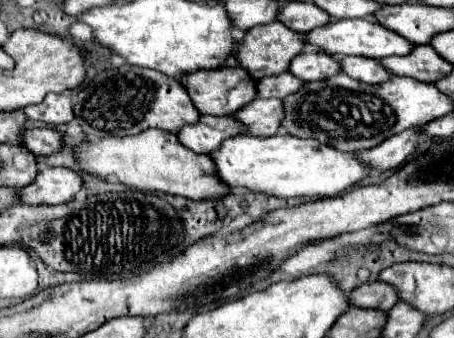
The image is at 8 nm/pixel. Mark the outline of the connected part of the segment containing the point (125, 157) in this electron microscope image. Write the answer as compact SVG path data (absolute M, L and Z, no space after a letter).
M145 130L135 136L127 136L127 138L103 138L97 142L85 142L75 152L81 160L83 172L89 172L89 174L93 174L97 178L105 178L105 180L117 178L119 182L123 182L131 188L137 188L137 190L145 190L145 192L157 190L157 192L175 194L175 196L183 196L187 200L199 202L199 200L221 200L231 190L223 180L219 180L219 176L215 172L217 166L213 164L211 156L191 152L189 148L185 148L179 142L179 138L175 134L165 132L165 130Z

